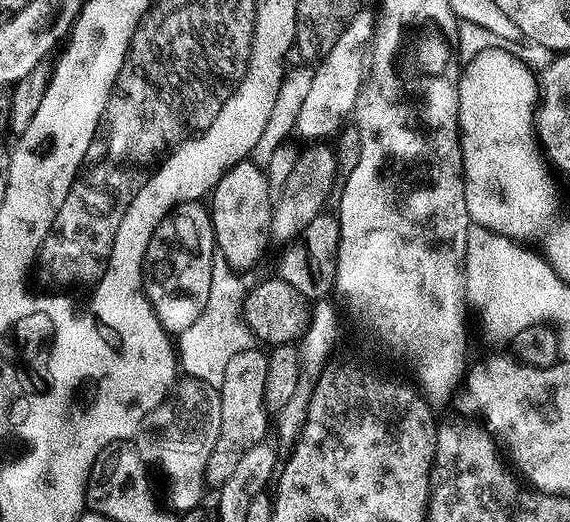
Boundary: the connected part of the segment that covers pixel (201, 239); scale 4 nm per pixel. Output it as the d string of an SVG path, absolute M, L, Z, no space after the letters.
M200 201L180 202L173 207L155 228L145 253L145 297L152 304L161 327L173 336L180 336L199 320L199 312L203 312L207 304L207 292L211 292L211 268L215 257L213 216L201 205Z

